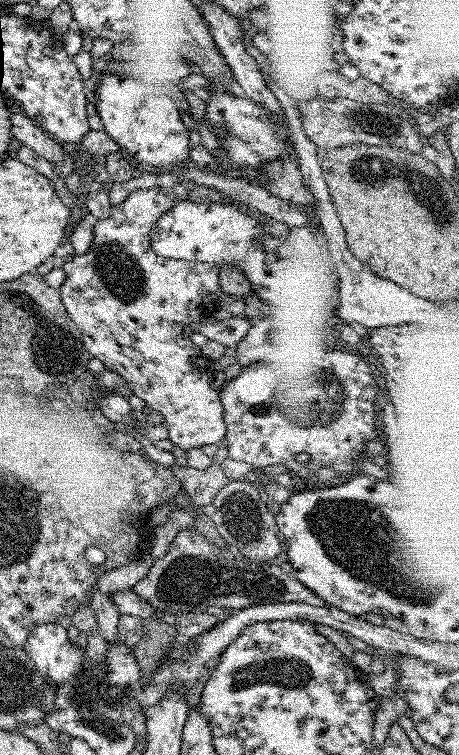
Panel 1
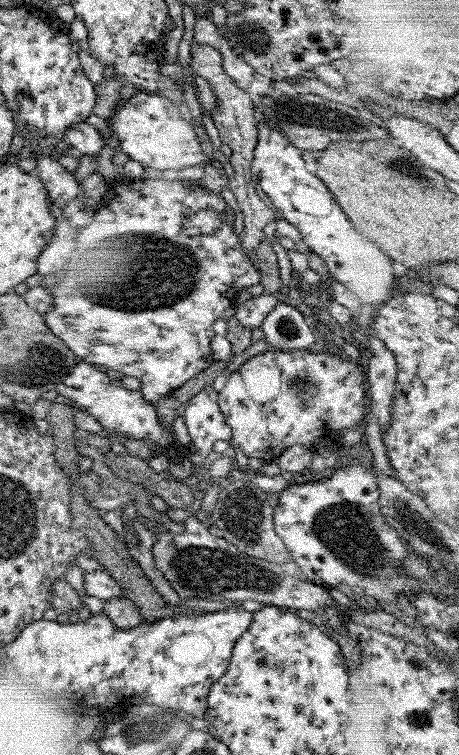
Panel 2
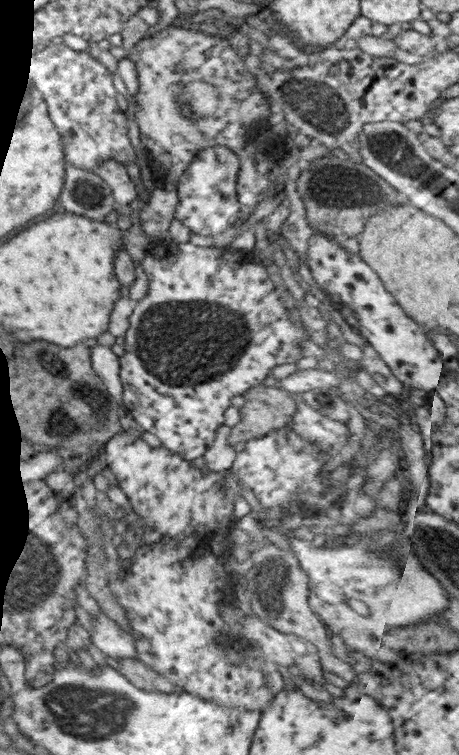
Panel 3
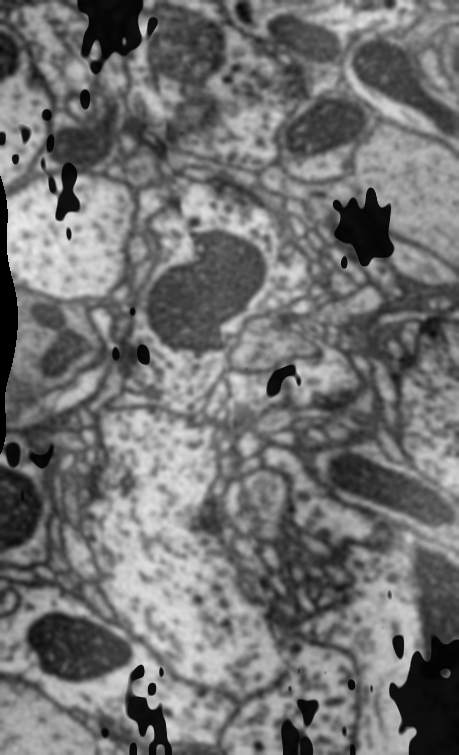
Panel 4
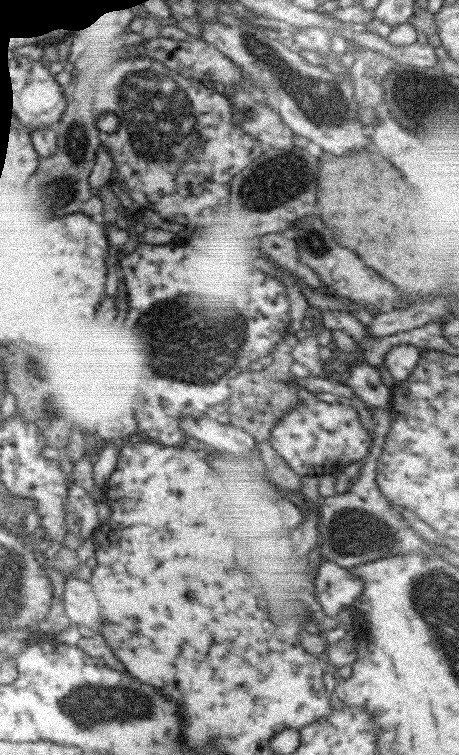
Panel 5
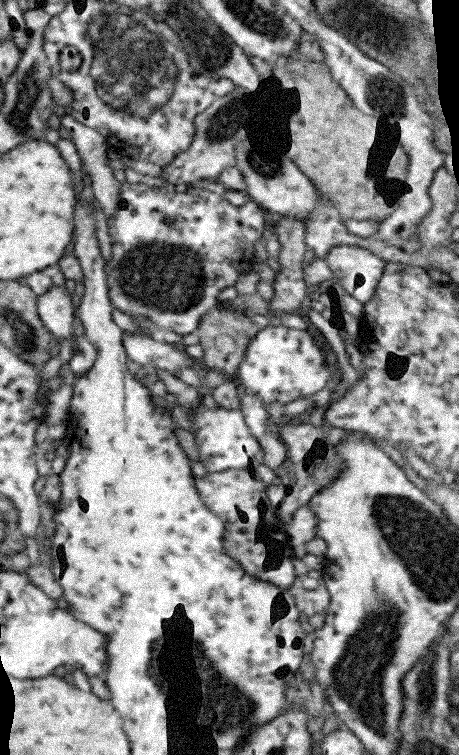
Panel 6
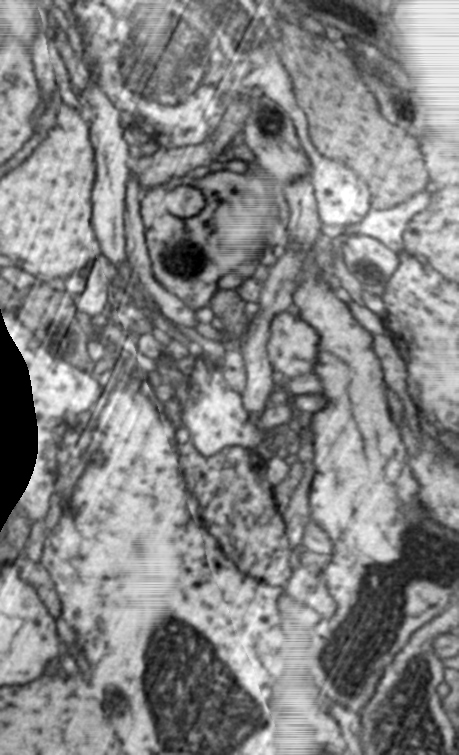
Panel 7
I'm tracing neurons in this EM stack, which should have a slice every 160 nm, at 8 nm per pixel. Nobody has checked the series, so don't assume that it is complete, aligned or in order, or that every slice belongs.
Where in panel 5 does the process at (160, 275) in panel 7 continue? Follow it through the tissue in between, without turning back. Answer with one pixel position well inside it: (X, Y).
(194, 321)

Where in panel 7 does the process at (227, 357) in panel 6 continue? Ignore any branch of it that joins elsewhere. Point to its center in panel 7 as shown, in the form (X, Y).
(227, 304)

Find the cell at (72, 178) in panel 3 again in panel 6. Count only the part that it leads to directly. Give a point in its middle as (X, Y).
(25, 115)

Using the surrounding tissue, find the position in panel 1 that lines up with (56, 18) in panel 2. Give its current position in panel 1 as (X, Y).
(53, 20)

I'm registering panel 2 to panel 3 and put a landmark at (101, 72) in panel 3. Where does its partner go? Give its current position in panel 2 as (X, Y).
(51, 17)

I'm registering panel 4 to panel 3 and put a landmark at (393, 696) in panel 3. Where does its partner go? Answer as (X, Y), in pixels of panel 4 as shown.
(360, 647)

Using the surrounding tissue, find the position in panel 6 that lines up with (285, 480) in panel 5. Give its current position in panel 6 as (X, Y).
(251, 414)

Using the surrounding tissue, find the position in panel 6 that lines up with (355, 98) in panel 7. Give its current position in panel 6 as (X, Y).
(338, 97)

